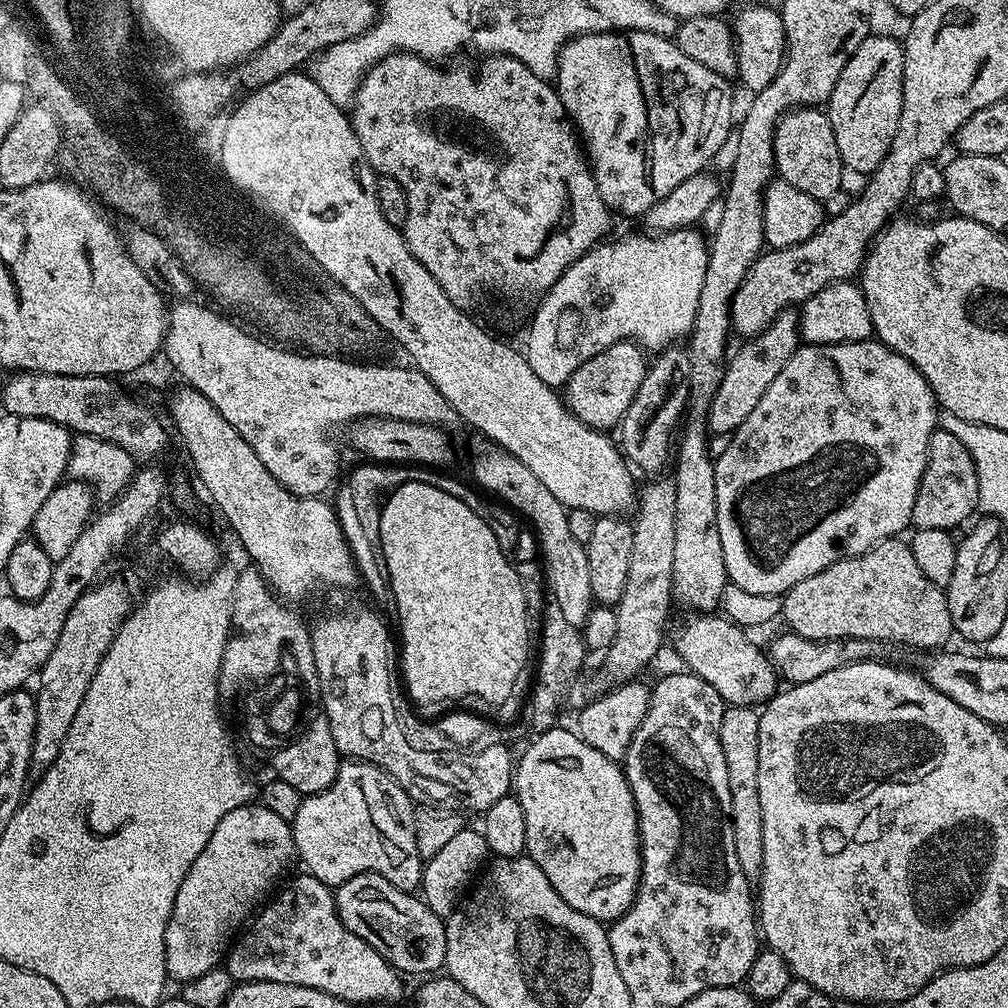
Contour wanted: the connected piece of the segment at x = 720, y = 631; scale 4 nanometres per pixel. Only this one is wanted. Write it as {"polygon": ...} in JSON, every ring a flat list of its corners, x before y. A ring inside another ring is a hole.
{"polygon":[[692,614,692,617,677,630,671,633,670,644,676,647,678,655,684,659,683,667,696,676,701,676,718,694,722,694,725,705,735,706,738,704,747,704,749,706,760,706,772,699,778,691,778,673,772,666,769,653,764,652,747,636,749,634,745,629,733,620,729,620,724,614]]}

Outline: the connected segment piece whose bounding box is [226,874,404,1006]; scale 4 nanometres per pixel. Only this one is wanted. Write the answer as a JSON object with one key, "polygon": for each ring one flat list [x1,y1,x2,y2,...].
{"polygon":[[301,874,289,888,278,892,251,917,244,937,231,945,226,967,233,981,265,980,314,986,314,990,326,990,326,994,346,998,346,1002,354,1002,358,1006,372,1004,375,1000,403,998,401,973,387,964,374,946,346,930,329,885,313,876]]}

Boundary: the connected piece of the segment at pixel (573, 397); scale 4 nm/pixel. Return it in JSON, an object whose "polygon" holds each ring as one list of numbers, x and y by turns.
{"polygon":[[620,340,601,352,594,352,589,360,582,362,574,374,570,374,568,383,563,385,562,399,583,424,595,430,615,429,620,419,630,410,638,386,646,371,645,349,630,340]]}

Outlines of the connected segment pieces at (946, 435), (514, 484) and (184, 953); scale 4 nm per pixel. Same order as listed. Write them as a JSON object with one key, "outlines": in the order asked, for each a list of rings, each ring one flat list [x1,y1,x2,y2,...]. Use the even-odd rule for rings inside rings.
{"outlines":[[[936,431,930,438,928,447,928,461,926,470,920,479,918,494,912,511,912,524,922,530,956,530,963,520,973,519,972,511,975,513,978,508,978,474,974,466,974,458,970,456,970,450,954,438,949,432]],[[488,446,485,452,480,452,472,460,472,476,488,492,493,492,500,500,505,500,507,507,513,513,521,512,529,520,530,528,535,533,535,542,538,545,539,555,544,555,542,560,542,576,552,587,550,599,558,602,562,615,570,622,570,626,583,629,584,619,590,614,586,606,582,604,582,578,580,572,586,574,586,582,590,582,589,563,585,545,570,534,570,526,566,523,569,509,565,508,542,482,518,458,504,451,499,446],[584,606,584,610,582,610]],[[252,802,245,807,230,810,226,818,222,818,222,822,214,826,214,834,210,834,210,840,206,842,202,854,194,858,190,870,182,878,182,886,178,886,178,894,174,898,164,934,165,973,171,979,173,976,177,982,183,982,206,974,206,970,211,968,221,967,229,951,236,923,244,919,247,921,257,911,261,901,273,891,272,883,283,874,284,867,294,860,295,851,291,823,278,818,278,814,274,814,274,810,267,808,264,803]]]}

